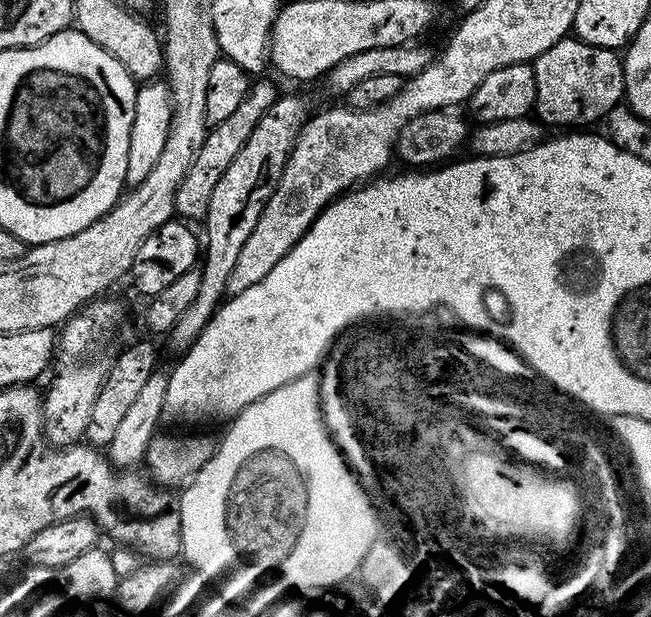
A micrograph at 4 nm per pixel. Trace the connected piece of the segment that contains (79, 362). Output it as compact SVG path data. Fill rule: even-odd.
M97 298L72 313L58 332L58 351L54 357L56 377L44 396L44 439L53 449L69 448L85 439L84 431L90 424L90 410L98 392L104 385L109 365L99 360L100 344L104 344L120 328L124 320L124 308L116 300Z

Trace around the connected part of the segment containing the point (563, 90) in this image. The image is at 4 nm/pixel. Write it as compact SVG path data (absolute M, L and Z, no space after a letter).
M565 38L536 57L532 69L536 79L534 112L545 125L592 126L595 120L603 121L624 100L624 65L613 49L599 48L575 38Z

